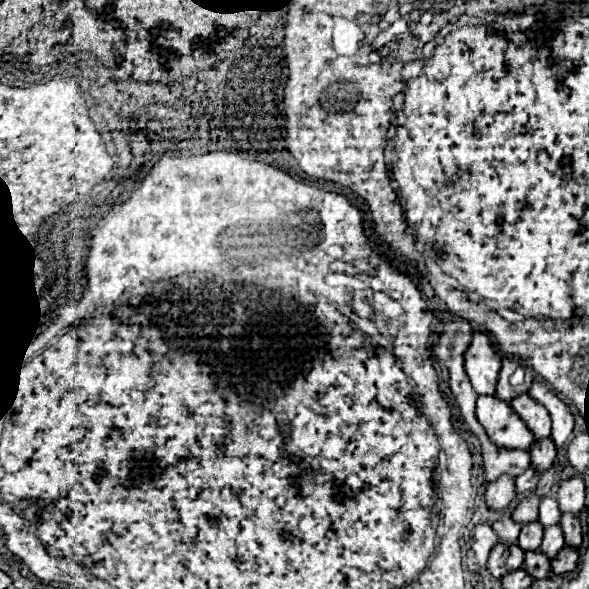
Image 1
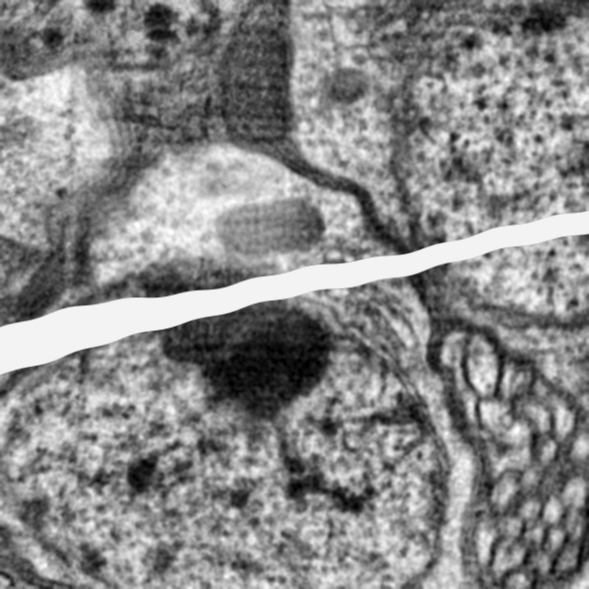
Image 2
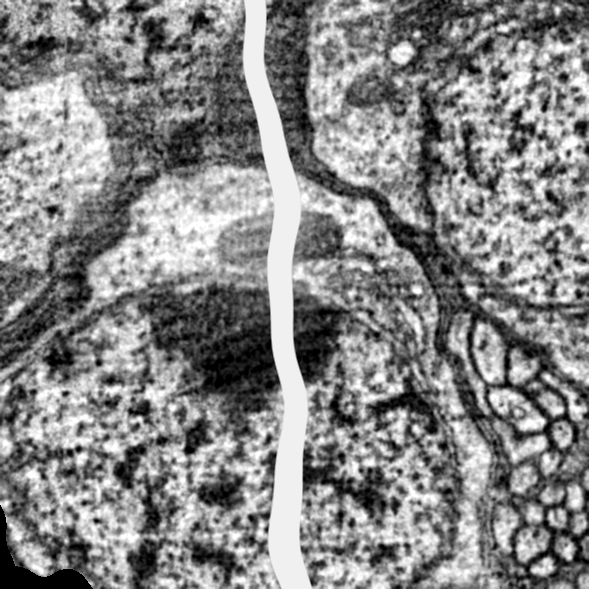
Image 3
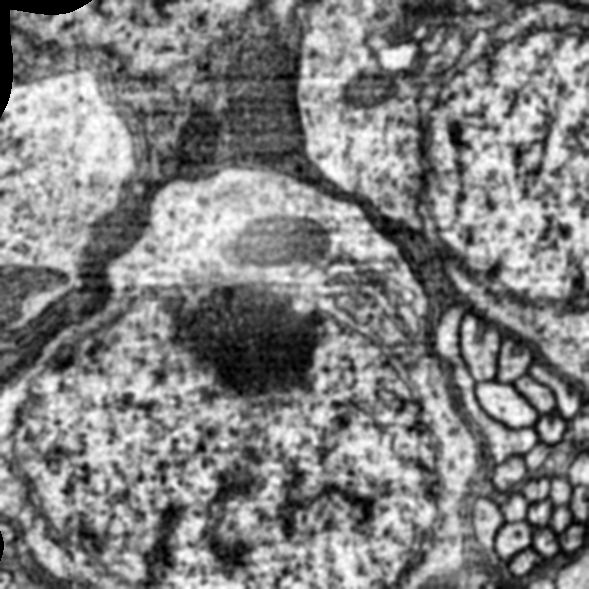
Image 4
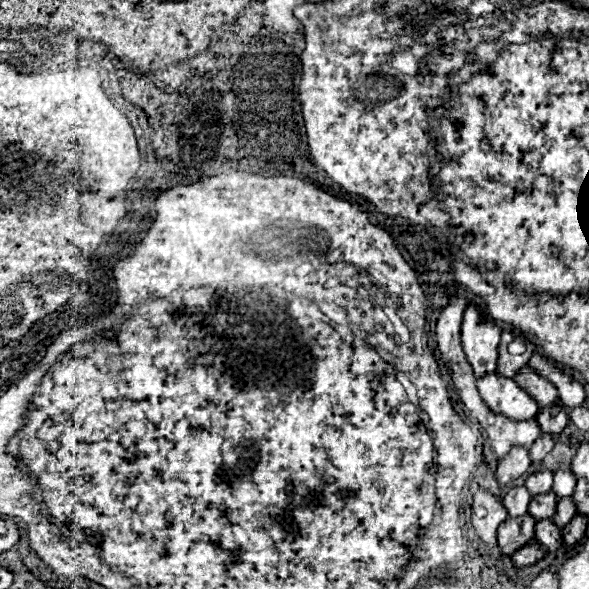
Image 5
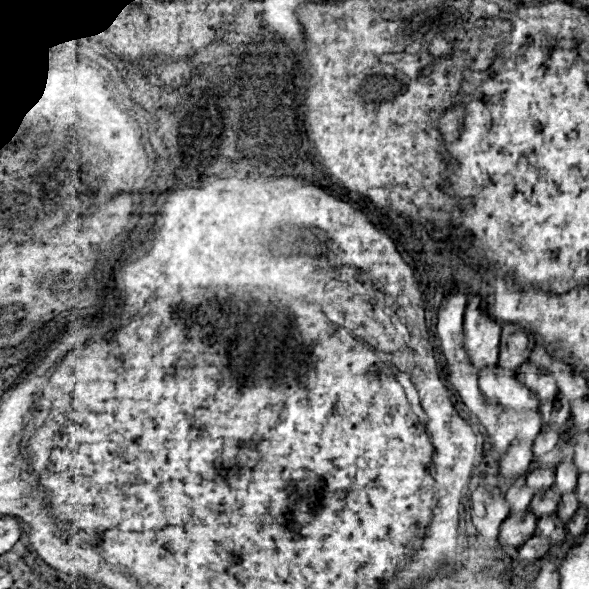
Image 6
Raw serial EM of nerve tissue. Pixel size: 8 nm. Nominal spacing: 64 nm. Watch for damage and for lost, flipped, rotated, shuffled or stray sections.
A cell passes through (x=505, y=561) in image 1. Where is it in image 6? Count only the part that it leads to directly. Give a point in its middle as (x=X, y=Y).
(x=518, y=527)

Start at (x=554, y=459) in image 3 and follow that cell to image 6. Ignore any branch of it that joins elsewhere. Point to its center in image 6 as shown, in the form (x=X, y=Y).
(x=548, y=439)

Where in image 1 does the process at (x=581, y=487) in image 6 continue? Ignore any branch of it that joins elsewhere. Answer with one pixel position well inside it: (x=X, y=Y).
(x=569, y=524)

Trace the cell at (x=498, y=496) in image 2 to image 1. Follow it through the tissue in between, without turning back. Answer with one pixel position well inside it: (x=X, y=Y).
(x=500, y=494)

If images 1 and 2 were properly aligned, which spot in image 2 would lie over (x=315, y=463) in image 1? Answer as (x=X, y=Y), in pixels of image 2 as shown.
(x=317, y=472)

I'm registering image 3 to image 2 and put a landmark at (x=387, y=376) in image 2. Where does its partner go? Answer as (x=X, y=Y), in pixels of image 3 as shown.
(x=395, y=361)

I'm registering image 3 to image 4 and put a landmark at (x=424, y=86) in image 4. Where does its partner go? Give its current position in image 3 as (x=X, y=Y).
(x=437, y=84)

